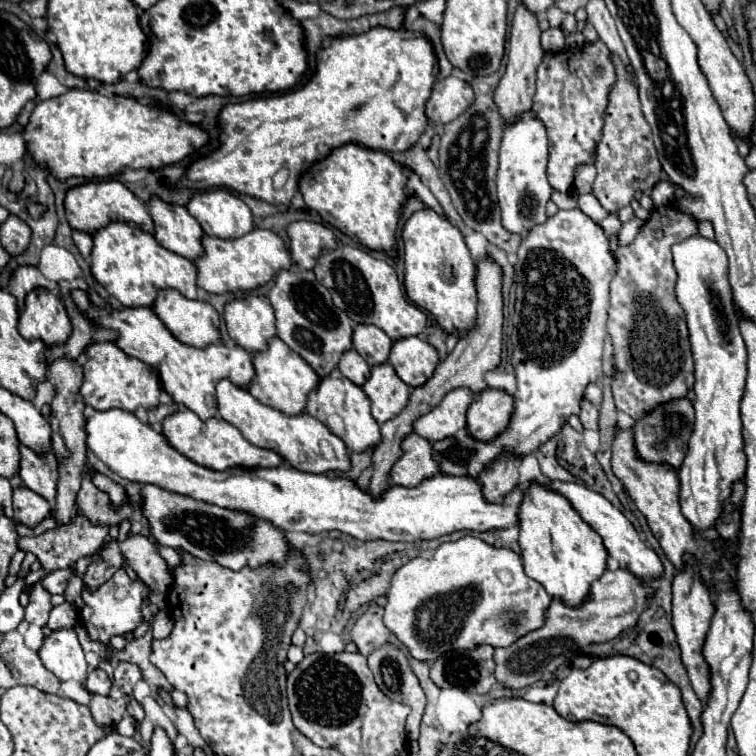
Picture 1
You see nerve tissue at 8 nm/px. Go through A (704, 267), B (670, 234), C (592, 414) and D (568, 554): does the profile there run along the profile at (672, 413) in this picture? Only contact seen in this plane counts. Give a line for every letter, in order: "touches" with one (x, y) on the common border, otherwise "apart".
A: touches (690, 435)
B: touches (671, 401)
C: apart
D: apart

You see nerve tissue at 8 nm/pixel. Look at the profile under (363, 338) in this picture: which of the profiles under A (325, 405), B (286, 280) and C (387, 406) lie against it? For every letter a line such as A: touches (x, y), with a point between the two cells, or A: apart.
A: apart
B: touches (351, 335)
C: touches (378, 363)

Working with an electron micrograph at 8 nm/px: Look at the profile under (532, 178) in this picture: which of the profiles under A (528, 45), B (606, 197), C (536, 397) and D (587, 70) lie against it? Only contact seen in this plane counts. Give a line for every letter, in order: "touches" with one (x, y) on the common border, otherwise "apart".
A: touches (519, 117)
B: apart
C: touches (535, 227)
D: touches (547, 148)

